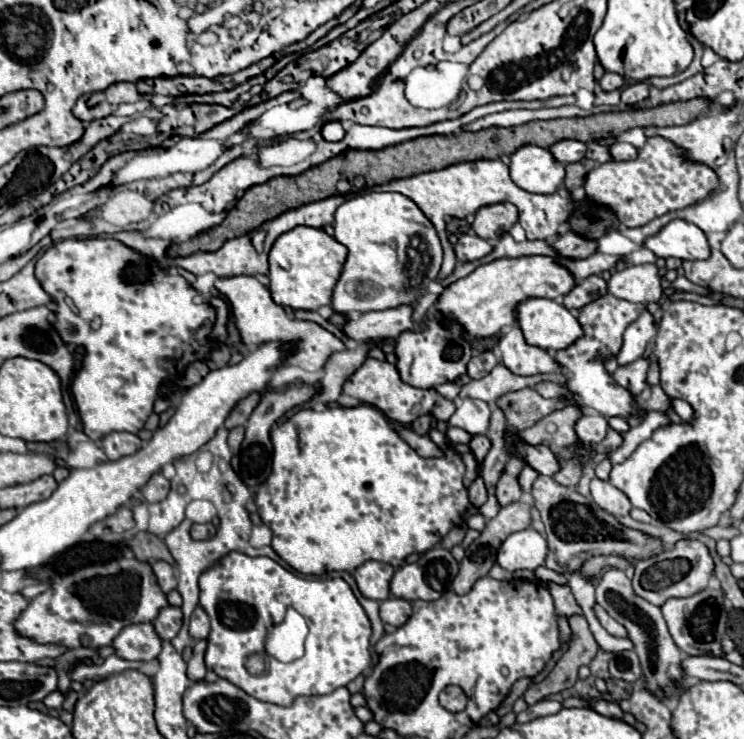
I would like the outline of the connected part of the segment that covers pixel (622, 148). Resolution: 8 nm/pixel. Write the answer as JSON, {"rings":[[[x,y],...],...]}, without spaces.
{"rings":[[[614,142],[608,150],[614,156],[614,160],[634,160],[634,156],[638,156],[638,148],[626,142]]]}

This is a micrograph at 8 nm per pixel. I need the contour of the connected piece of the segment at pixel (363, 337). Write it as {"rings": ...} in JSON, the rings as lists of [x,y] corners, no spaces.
{"rings":[[[400,306],[396,310],[366,312],[346,320],[342,332],[346,338],[356,342],[372,342],[384,338],[398,338],[404,330],[414,330],[412,306]]]}

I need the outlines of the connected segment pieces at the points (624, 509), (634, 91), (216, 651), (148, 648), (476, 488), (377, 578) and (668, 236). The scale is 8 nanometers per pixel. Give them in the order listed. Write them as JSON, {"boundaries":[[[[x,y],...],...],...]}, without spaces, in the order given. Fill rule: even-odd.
{"boundaries":[[[[595,477],[590,483],[590,491],[596,504],[600,508],[604,508],[606,512],[610,512],[614,516],[628,516],[630,514],[632,504],[630,504],[628,496],[624,492],[620,492],[618,488],[614,488],[609,482]]],[[[634,82],[622,90],[622,102],[628,106],[642,102],[646,98],[648,98],[648,84],[646,82]]],[[[230,552],[216,566],[212,566],[200,576],[200,606],[208,612],[212,622],[212,632],[208,636],[208,650],[206,650],[206,666],[214,670],[220,678],[234,682],[236,686],[240,686],[258,700],[288,706],[296,696],[330,694],[336,688],[352,682],[372,662],[370,620],[366,620],[366,612],[362,612],[362,606],[358,604],[352,588],[342,578],[300,576],[292,570],[282,568],[272,558],[266,556],[252,558],[242,552]],[[286,606],[294,606],[308,622],[310,634],[306,638],[306,654],[304,658],[290,664],[282,664],[274,658],[266,658],[266,670],[254,676],[248,672],[246,660],[252,654],[264,654],[266,628],[284,618]]],[[[130,624],[114,638],[116,656],[124,660],[152,660],[162,652],[162,640],[154,632],[154,624]]],[[[477,475],[476,479],[468,488],[468,496],[470,503],[476,507],[480,507],[487,501],[487,488],[481,475]]],[[[368,560],[354,570],[354,578],[360,592],[366,598],[378,602],[390,598],[390,576],[394,576],[394,568],[390,564],[376,562],[376,560]]],[[[688,220],[668,222],[656,236],[646,240],[646,248],[650,248],[656,256],[674,256],[682,260],[704,260],[710,258],[712,252],[708,236]]]]}

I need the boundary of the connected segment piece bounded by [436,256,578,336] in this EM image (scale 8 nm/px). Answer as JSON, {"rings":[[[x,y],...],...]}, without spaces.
{"rings":[[[552,256],[502,258],[478,266],[470,276],[444,288],[436,306],[446,318],[458,320],[470,336],[494,336],[504,326],[518,322],[514,320],[514,304],[528,298],[560,298],[566,296],[574,284],[578,284],[574,274]]]}

